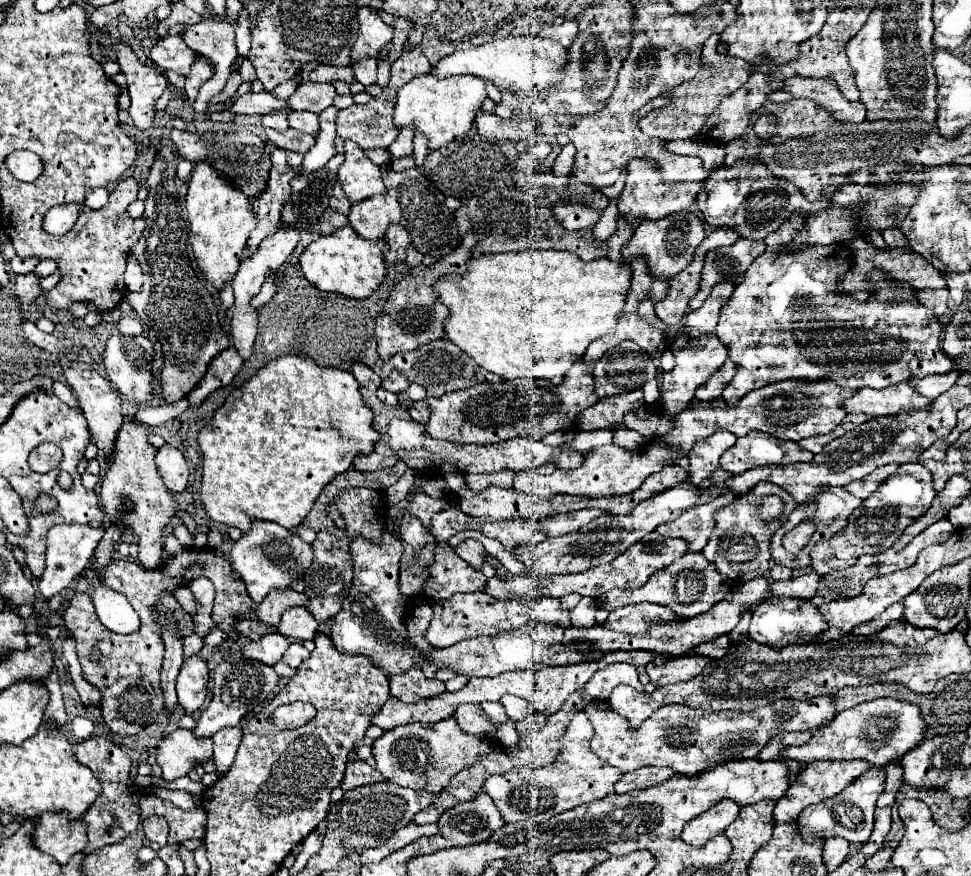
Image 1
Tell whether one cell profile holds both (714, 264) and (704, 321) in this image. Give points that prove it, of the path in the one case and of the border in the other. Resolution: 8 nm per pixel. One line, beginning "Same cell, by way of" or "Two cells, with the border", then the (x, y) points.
Two cells, with the border (689, 310), (701, 307), (705, 299), (714, 293), (715, 285), (722, 283), (724, 280), (728, 283), (735, 283)

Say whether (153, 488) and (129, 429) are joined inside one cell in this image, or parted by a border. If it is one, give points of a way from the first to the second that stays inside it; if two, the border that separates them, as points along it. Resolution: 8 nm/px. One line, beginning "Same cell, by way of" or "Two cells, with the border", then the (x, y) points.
Same cell, by way of (139, 448)

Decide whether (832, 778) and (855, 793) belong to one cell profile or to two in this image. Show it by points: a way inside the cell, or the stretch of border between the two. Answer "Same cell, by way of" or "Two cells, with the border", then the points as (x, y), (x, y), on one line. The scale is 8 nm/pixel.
Two cells, with the border (797, 820), (803, 809), (827, 800), (829, 797), (834, 797), (837, 793), (842, 793), (843, 789), (846, 789), (857, 777), (866, 773), (872, 766)

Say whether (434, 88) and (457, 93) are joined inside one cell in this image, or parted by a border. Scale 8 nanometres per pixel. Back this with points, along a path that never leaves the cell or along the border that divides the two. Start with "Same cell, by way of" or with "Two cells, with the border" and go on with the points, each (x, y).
Same cell, by way of (446, 90)

